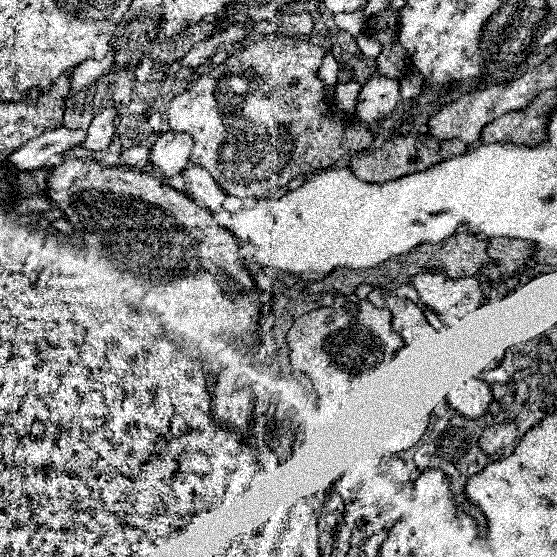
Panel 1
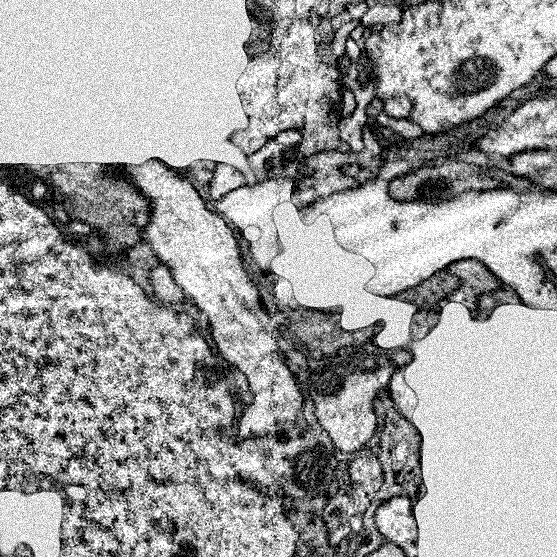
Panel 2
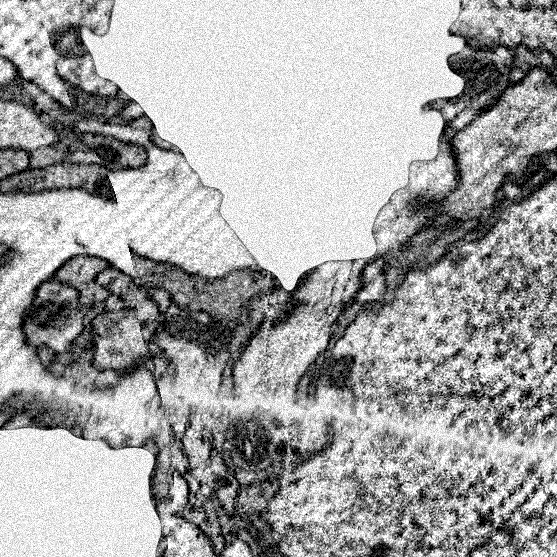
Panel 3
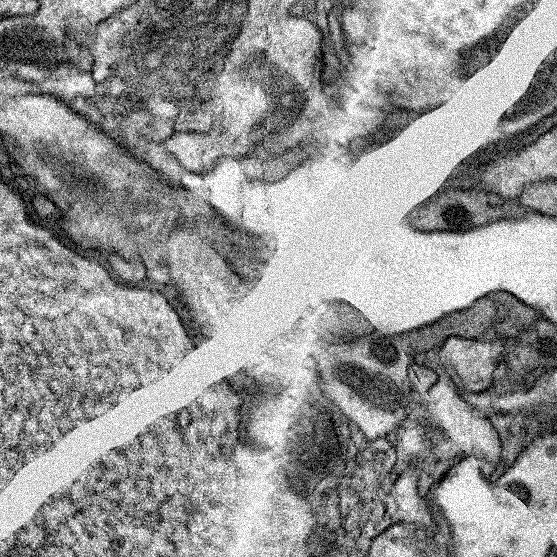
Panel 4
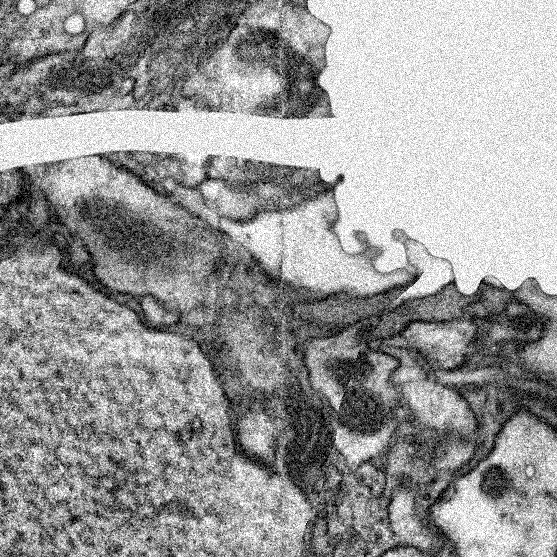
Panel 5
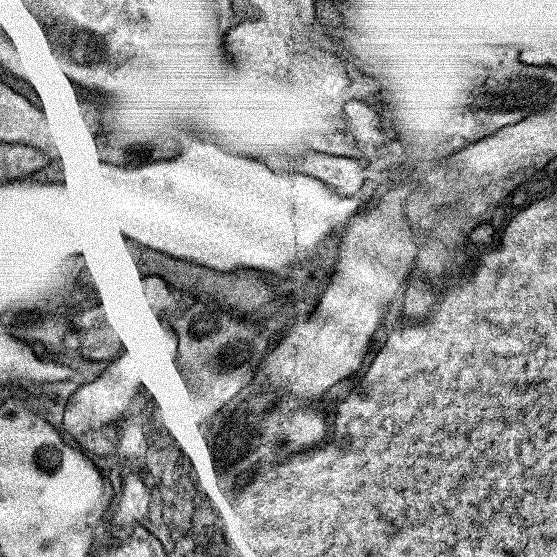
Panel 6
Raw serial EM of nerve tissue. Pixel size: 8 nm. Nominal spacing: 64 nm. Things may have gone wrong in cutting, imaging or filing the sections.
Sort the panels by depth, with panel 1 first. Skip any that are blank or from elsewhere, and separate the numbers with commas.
1, 5, 4, 6, 2, 3

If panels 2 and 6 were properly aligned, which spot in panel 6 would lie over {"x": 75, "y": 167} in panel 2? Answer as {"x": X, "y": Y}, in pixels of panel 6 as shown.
{"x": 491, "y": 173}

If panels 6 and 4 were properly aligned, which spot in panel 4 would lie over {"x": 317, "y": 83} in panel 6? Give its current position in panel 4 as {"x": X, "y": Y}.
{"x": 245, "y": 82}

